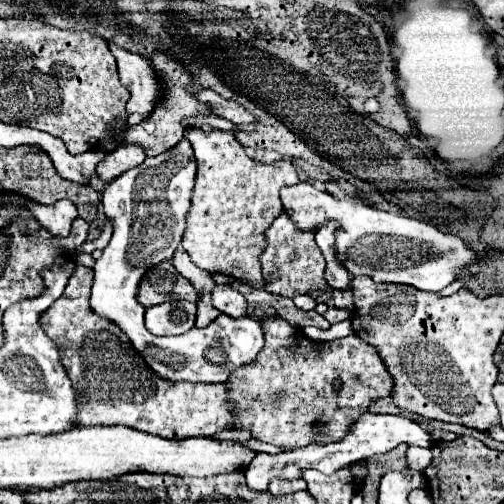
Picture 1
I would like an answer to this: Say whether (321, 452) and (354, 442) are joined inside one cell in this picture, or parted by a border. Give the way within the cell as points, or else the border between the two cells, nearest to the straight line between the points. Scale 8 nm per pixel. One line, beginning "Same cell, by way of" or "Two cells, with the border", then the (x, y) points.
Same cell, by way of (343, 447)

